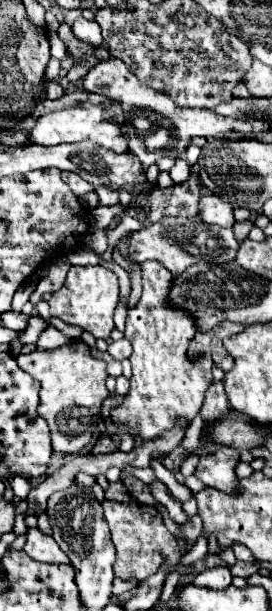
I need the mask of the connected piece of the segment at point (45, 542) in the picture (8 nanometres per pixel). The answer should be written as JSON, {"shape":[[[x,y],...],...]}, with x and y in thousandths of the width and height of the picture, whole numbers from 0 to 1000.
{"shape":[[[147,866],[96,869],[88,905],[110,915],[154,918],[154,921],[257,921],[257,915],[235,908],[235,902],[213,895],[213,889],[184,876],[162,876]]]}

